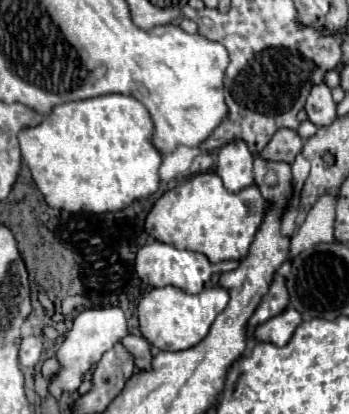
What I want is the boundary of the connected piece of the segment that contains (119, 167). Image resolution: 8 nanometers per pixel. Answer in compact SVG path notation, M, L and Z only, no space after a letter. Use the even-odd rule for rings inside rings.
M100 95L62 103L38 127L18 133L22 159L46 203L70 213L108 213L158 191L162 155L152 147L152 119L148 109L130 95Z

